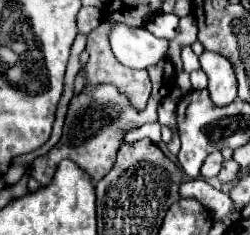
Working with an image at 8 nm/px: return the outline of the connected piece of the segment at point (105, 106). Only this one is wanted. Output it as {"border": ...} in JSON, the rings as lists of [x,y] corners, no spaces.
{"border":[[[164,57],[158,65],[152,65],[148,69],[150,81],[152,81],[152,93],[150,93],[150,101],[148,101],[144,111],[132,109],[132,105],[128,105],[126,97],[122,97],[122,93],[118,93],[116,85],[86,85],[68,103],[66,121],[64,121],[64,129],[62,129],[62,139],[46,155],[30,161],[28,167],[26,167],[26,173],[30,177],[34,177],[40,185],[48,185],[52,181],[52,175],[54,175],[58,163],[62,159],[70,159],[70,161],[78,163],[92,177],[94,183],[100,181],[112,169],[112,165],[116,161],[118,147],[122,145],[124,133],[128,133],[132,129],[138,129],[144,123],[150,123],[150,121],[158,119],[156,109],[158,109],[160,101],[172,89],[172,73],[168,71],[168,67],[172,67],[172,63],[170,63],[168,57]]]}

